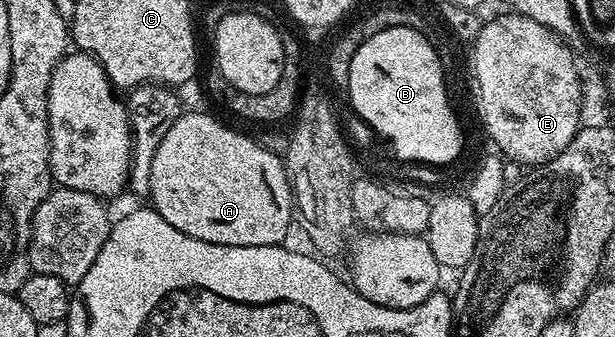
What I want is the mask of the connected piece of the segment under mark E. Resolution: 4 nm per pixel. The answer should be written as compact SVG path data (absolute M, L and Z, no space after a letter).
M492 17L486 33L473 38L474 73L472 85L476 89L472 105L478 108L478 117L486 133L498 144L497 152L503 158L511 157L525 167L537 167L551 161L572 143L578 134L581 119L581 83L576 75L575 54L563 38L546 33L542 25L534 25L527 17Z

